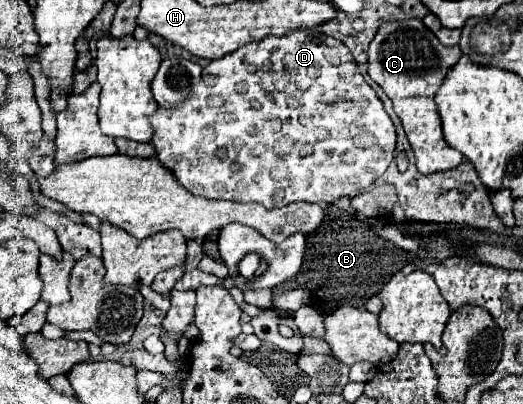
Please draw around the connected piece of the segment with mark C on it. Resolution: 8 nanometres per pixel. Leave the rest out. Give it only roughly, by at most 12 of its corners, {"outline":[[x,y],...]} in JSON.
{"outline":[[421,19],[387,21],[367,53],[417,169],[463,161],[441,133],[435,93],[461,57]]}

